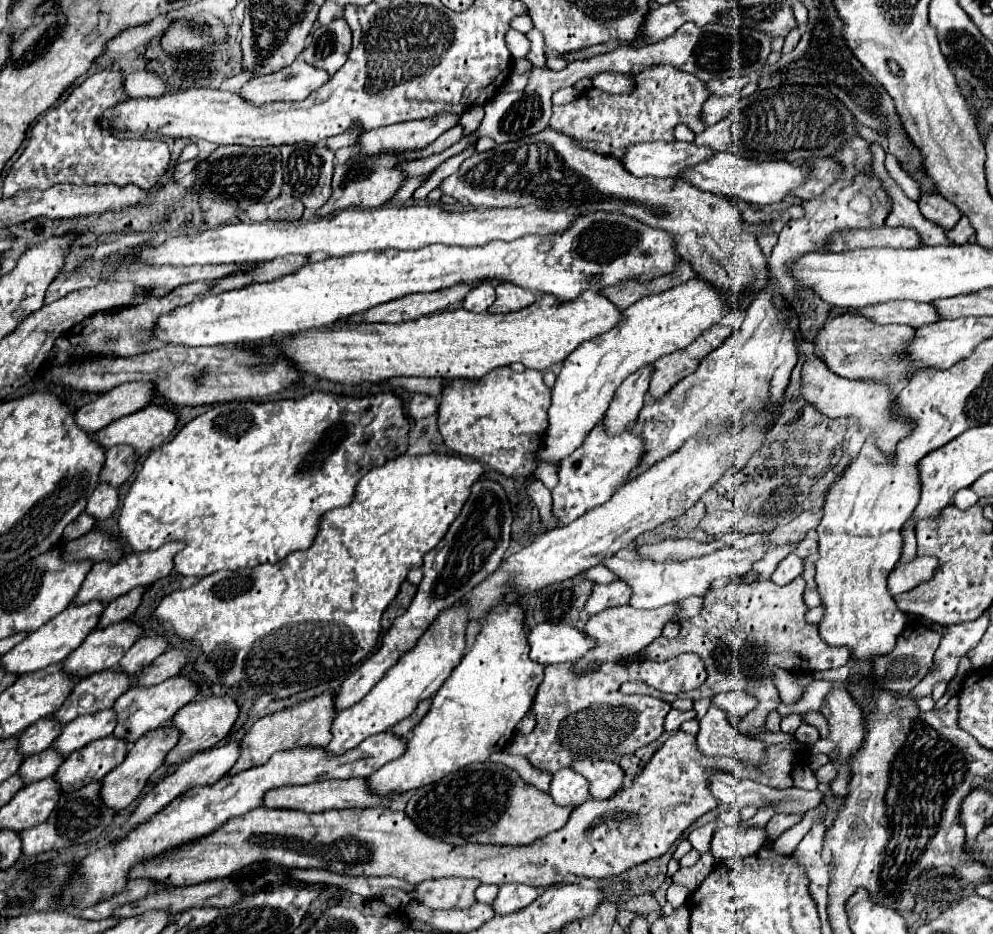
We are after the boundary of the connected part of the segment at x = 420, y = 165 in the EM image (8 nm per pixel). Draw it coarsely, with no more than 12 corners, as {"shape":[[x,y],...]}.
{"shape":[[463,137],[447,150],[399,164],[407,178],[433,172],[441,163],[461,153],[470,143]]}

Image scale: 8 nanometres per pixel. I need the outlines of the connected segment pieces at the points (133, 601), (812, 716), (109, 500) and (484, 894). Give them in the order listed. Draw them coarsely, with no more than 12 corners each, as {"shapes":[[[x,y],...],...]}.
{"shapes":[[[133,588],[107,604],[99,628],[133,616],[147,588]],[[807,712],[803,722],[827,736],[827,722],[821,712]],[[101,482],[85,512],[109,518],[119,504],[117,488]],[[481,884],[475,890],[477,902],[491,904],[499,886]]]}

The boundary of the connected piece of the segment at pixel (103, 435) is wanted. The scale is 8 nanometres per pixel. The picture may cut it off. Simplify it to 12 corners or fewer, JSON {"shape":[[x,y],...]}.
{"shape":[[153,404],[99,430],[105,448],[131,444],[141,456],[175,430],[177,414]]}

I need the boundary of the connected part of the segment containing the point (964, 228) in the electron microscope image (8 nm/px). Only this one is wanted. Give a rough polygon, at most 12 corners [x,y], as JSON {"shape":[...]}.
{"shape":[[967,216],[947,232],[955,244],[965,244],[975,230]]}

